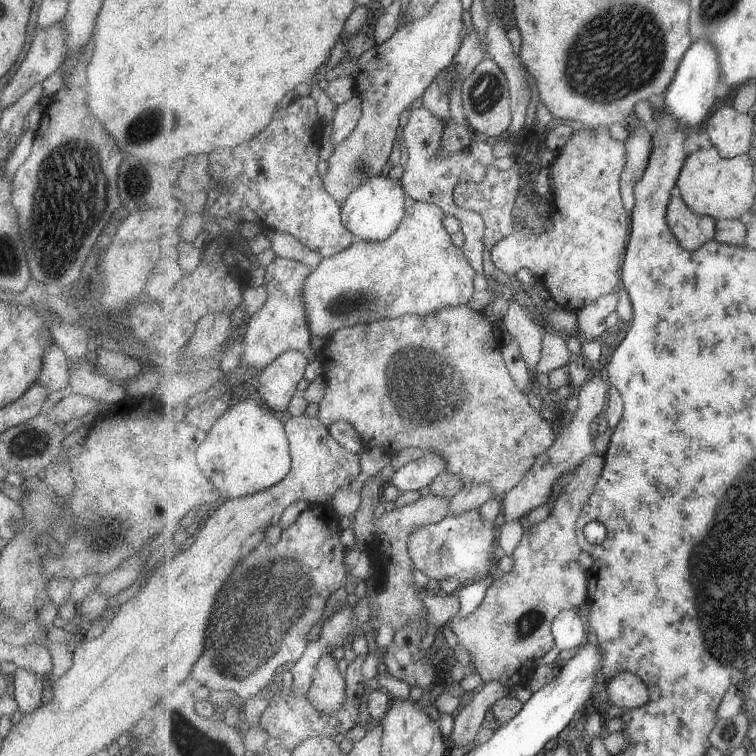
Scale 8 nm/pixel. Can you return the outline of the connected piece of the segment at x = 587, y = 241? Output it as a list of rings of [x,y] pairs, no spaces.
[[[598,126],[587,128],[584,127],[578,131],[574,131],[571,138],[566,142],[564,146],[556,150],[556,160],[552,164],[552,169],[554,170],[554,183],[552,184],[552,193],[554,194],[549,202],[549,212],[550,212],[550,223],[543,233],[538,235],[529,230],[519,230],[508,237],[505,237],[499,244],[494,246],[492,250],[492,257],[495,261],[497,270],[501,270],[504,273],[513,276],[517,270],[521,268],[529,268],[537,280],[543,281],[544,285],[549,289],[554,297],[555,302],[567,310],[579,310],[586,304],[597,300],[601,295],[612,293],[615,290],[619,290],[622,284],[622,264],[626,256],[626,248],[630,242],[630,234],[632,229],[632,215],[627,210],[626,205],[622,197],[621,180],[622,174],[625,170],[627,164],[627,153],[625,142],[619,142],[611,138],[611,132],[609,132],[609,127]]]

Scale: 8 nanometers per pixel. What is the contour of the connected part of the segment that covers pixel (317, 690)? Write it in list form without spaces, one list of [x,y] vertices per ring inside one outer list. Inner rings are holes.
[[[330,654],[319,659],[307,694],[315,708],[328,715],[338,712],[348,687],[346,675],[339,672],[337,661]]]

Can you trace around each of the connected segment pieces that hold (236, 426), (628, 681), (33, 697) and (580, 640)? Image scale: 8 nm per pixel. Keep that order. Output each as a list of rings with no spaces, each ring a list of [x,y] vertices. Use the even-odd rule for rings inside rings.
[[[255,400],[238,401],[215,422],[198,448],[198,463],[207,478],[227,499],[242,499],[281,482],[293,467],[285,422]]]
[[[620,672],[604,681],[608,704],[626,709],[636,709],[649,702],[649,686],[637,673]]]
[[[16,667],[11,678],[17,709],[21,714],[33,712],[41,705],[41,690],[45,685],[45,678],[19,667]]]
[[[567,609],[552,624],[556,647],[561,650],[578,650],[587,642],[588,625],[582,610]]]

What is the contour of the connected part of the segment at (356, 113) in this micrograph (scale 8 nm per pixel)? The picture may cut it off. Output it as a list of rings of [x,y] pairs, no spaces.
[[[356,94],[346,103],[339,105],[332,122],[331,144],[334,148],[342,143],[359,124],[362,117],[362,98]]]

